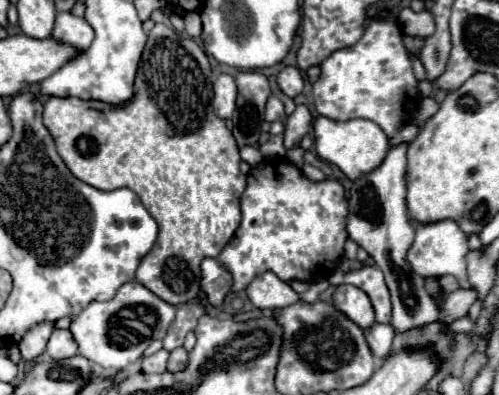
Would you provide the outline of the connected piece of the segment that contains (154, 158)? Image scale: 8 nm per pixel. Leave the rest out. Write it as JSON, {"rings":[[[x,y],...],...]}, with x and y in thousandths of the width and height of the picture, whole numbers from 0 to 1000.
{"rings":[[[313,58],[305,68],[301,89],[297,89],[297,109],[293,109],[289,134],[285,134],[285,154],[281,154],[277,190],[273,190],[273,215],[269,215],[269,246],[253,266],[224,271],[224,266],[200,261],[200,256],[164,256],[164,251],[152,251],[152,246],[128,246],[128,251],[124,246],[100,246],[88,261],[88,316],[100,332],[100,342],[108,347],[112,377],[116,377],[124,408],[132,413],[132,423],[144,433],[144,443],[156,448],[160,458],[200,478],[200,484],[228,484],[228,478],[240,478],[240,473],[265,478],[285,504],[297,539],[313,554],[317,580],[321,580],[317,605],[313,605],[309,630],[281,666],[281,676],[273,686],[273,706],[293,732],[301,732],[309,747],[317,747],[321,757],[329,757],[341,772],[365,772],[365,767],[377,767],[377,762],[397,752],[401,706],[405,706],[401,666],[413,651],[437,651],[445,641],[445,630],[453,625],[453,615],[465,605],[477,570],[481,570],[481,499],[493,478],[493,443],[481,433],[481,382],[477,382],[477,362],[473,362],[465,332],[425,281],[425,246],[429,246],[429,235],[425,235],[425,175],[421,175],[417,144],[405,129],[405,119],[397,119],[389,99],[353,84],[345,68],[337,68],[329,58]]]}

